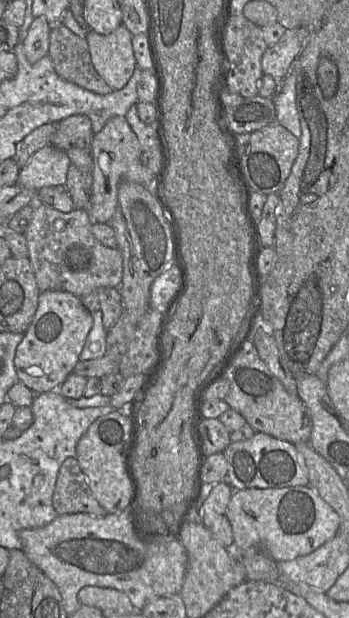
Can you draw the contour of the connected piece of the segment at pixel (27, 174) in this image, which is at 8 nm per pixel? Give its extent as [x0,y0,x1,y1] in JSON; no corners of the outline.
[16,144,70,192]

